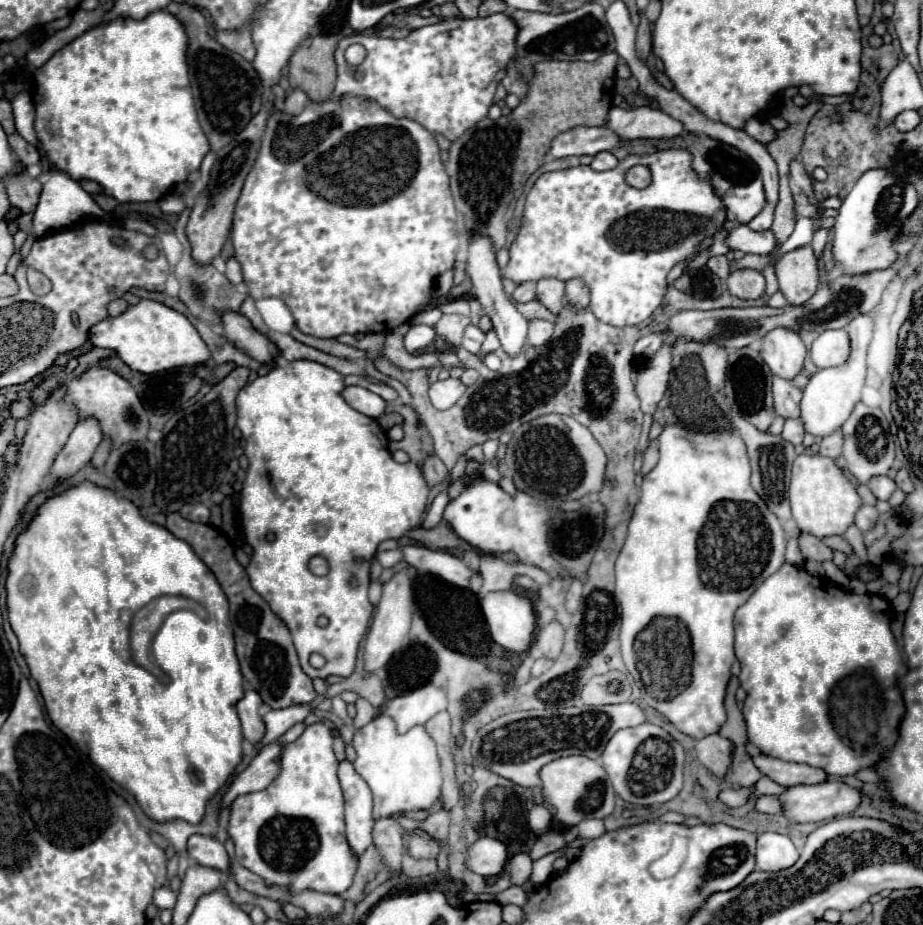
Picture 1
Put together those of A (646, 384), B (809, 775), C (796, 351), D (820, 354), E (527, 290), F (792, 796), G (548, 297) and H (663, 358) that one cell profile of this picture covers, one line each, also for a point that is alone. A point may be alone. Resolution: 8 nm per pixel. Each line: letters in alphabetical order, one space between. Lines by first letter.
A H
B
C
D
E
F
G

